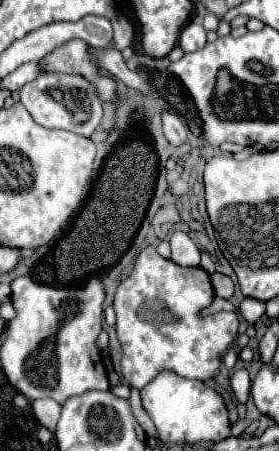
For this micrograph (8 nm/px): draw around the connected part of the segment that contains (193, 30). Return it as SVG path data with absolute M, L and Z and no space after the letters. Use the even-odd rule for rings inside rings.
M190 22L188 26L182 28L178 46L180 46L184 52L196 52L196 50L204 48L204 44L206 44L206 30L202 28L202 24Z

